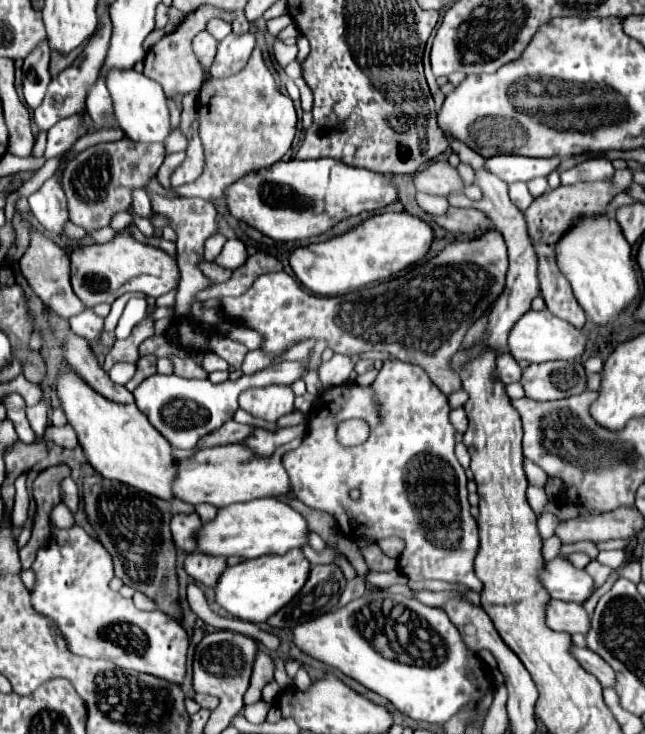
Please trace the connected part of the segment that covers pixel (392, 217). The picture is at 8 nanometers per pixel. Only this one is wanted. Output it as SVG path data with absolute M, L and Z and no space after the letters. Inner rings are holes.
M387 211L361 221L343 235L293 249L289 265L301 285L305 285L311 293L343 295L373 281L383 281L411 263L419 263L429 253L433 239L431 227L419 217L413 217L405 211Z

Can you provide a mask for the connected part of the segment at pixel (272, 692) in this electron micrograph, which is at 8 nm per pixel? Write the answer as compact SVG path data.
M275 681L267 683L267 685L265 685L265 689L263 689L263 701L271 705L271 703L275 703L275 701L277 701L279 693L281 693L281 687L279 687Z

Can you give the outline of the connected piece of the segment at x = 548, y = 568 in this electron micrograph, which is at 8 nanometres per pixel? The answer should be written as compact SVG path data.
M563 557L547 561L541 579L553 599L573 601L579 605L583 605L597 591L593 577L589 577L583 569L575 569Z

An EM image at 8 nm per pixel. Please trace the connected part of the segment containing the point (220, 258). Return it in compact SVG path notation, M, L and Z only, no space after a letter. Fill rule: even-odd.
M227 239L227 243L223 245L223 251L215 257L215 263L233 271L239 265L243 265L245 259L247 259L245 245L239 239Z

